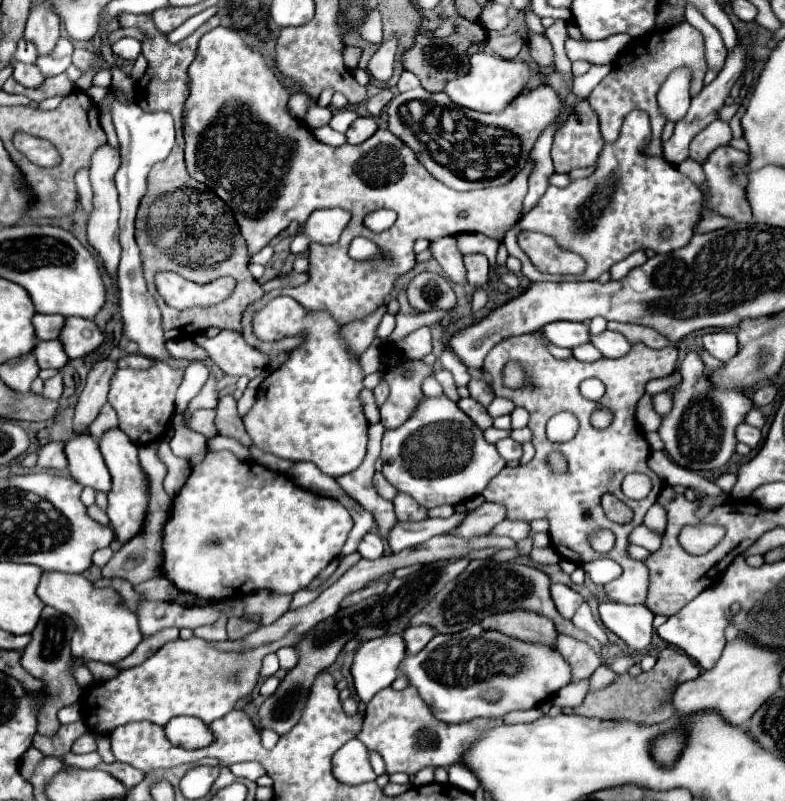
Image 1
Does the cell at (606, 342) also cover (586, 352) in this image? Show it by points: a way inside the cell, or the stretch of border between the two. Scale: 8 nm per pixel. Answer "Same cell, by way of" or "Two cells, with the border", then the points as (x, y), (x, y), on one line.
Two cells, with the border (589, 341), (602, 353), (603, 357)

